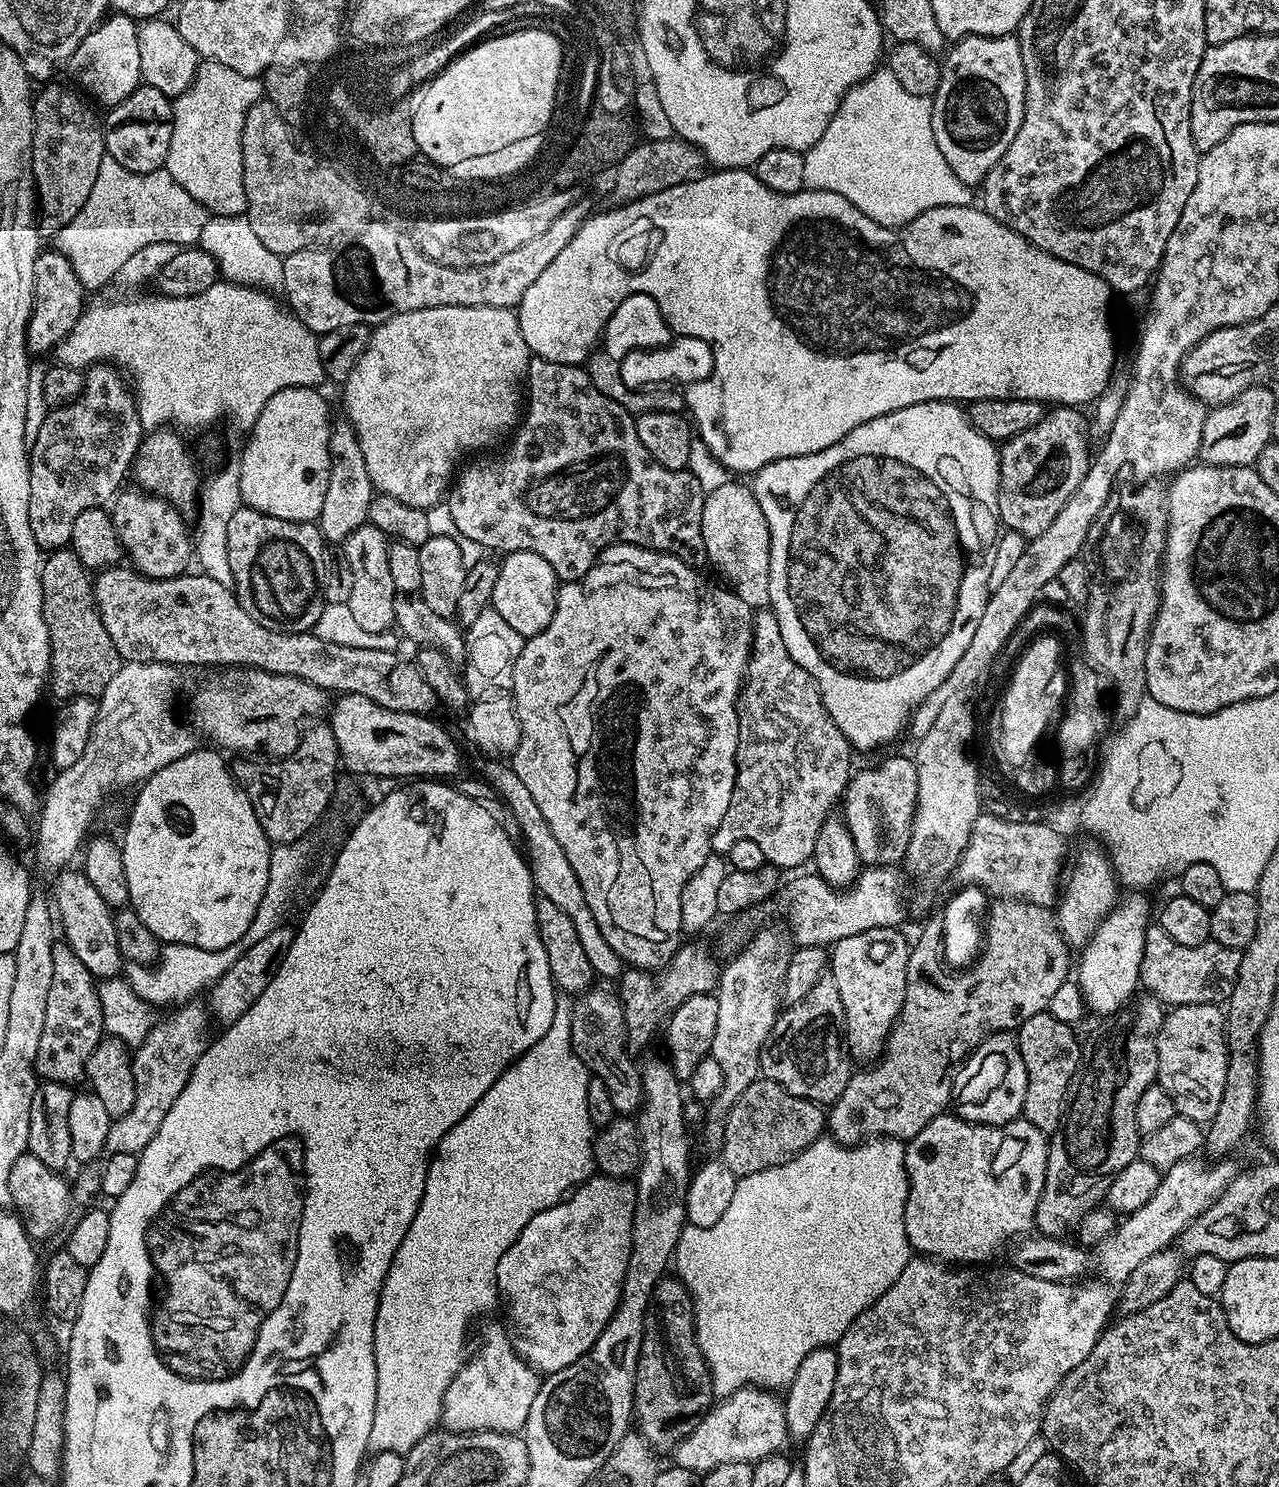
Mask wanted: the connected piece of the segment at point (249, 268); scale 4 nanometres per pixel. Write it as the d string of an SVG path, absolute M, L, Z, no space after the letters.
M247 215L209 217L198 244L215 258L220 276L231 284L259 286L264 290L272 290L275 284L276 287L283 285L283 257L274 254L272 250L267 250L259 241L258 234L255 233Z

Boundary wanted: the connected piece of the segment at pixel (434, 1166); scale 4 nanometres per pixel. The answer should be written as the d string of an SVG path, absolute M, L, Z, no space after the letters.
M560 994L556 998L554 1022L550 1022L550 1030L530 1050L520 1053L513 1060L511 1066L504 1071L478 1098L478 1102L451 1130L441 1138L434 1155L428 1161L426 1174L426 1190L422 1194L422 1202L418 1206L418 1214L414 1214L414 1222L410 1222L410 1230L406 1230L406 1238L402 1238L402 1246L394 1254L394 1262L390 1262L390 1270L384 1279L382 1294L376 1311L376 1325L374 1326L374 1354L376 1355L376 1405L374 1406L374 1426L370 1426L369 1449L377 1452L398 1452L406 1454L419 1440L433 1431L440 1424L440 1411L444 1405L444 1395L454 1382L458 1370L463 1366L468 1348L468 1323L475 1316L488 1312L498 1304L498 1289L496 1286L496 1271L498 1262L506 1250L526 1230L526 1222L534 1218L534 1214L542 1214L550 1206L559 1204L577 1186L584 1183L594 1172L592 1158L592 1142L594 1129L590 1122L590 1114L586 1114L586 1086L590 1075L588 1067L580 1061L578 1054L572 1048L572 1006L574 1000L571 995Z

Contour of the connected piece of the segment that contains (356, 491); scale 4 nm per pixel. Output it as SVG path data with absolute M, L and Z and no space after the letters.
M333 423L330 454L332 455L330 482L326 486L326 498L322 498L318 527L329 545L340 546L350 534L354 534L354 530L368 523L374 489L370 482L370 474L366 474L366 458L362 458L362 446L358 446L358 438L351 424Z

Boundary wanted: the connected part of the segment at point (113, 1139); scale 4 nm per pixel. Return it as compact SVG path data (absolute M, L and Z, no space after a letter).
M184 1002L179 1005L164 1021L153 1023L148 1036L135 1049L132 1056L132 1073L134 1074L134 1106L126 1115L113 1119L109 1126L103 1151L139 1153L158 1134L162 1118L174 1106L178 1094L186 1086L198 1058L204 1052L204 1027L210 1024L210 1016L203 1003Z

